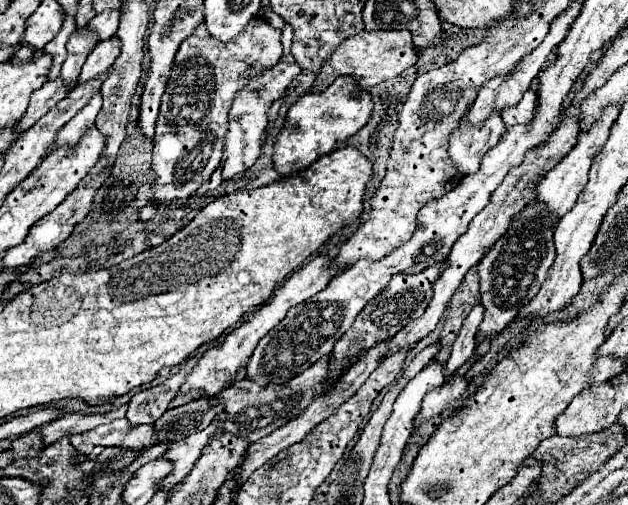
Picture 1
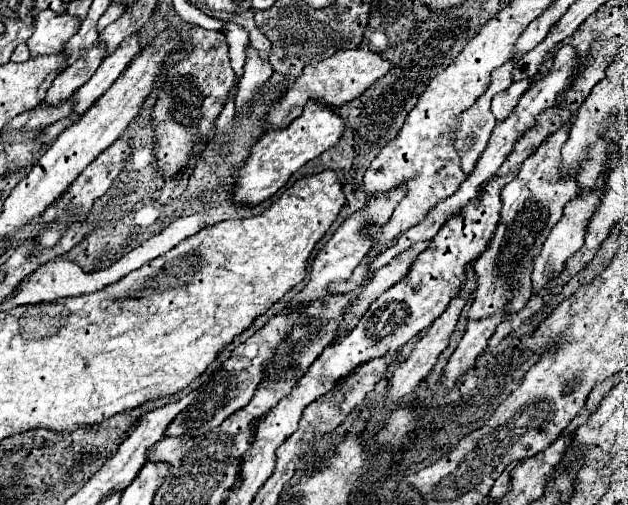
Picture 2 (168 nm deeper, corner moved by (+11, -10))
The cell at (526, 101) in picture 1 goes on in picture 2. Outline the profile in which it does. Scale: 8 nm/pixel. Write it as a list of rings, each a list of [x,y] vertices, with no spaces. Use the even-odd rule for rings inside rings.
[[[521,79],[521,81],[513,81],[509,89],[497,93],[491,101],[491,111],[495,113],[497,121],[503,121],[509,117],[509,113],[515,109],[517,101],[521,99],[521,95],[527,91],[529,87],[529,81],[527,79]]]

